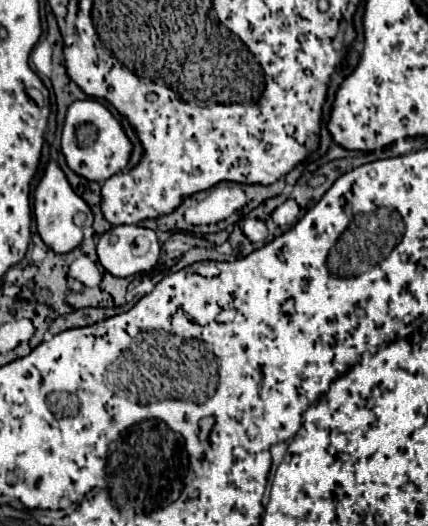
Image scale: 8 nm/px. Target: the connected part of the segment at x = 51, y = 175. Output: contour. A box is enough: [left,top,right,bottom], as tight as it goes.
[34,162,92,254]

